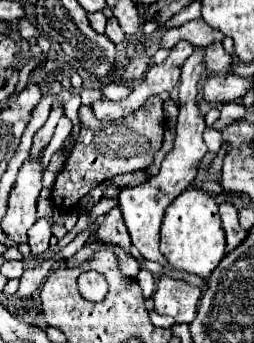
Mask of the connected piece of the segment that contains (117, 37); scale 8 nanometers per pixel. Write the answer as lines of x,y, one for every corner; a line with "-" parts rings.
110,17
108,19
108,23
106,23
106,31
104,31
104,35
112,41
112,43
124,43
124,33
122,33
122,29
120,29
120,25
118,25
118,21
116,21
116,17

